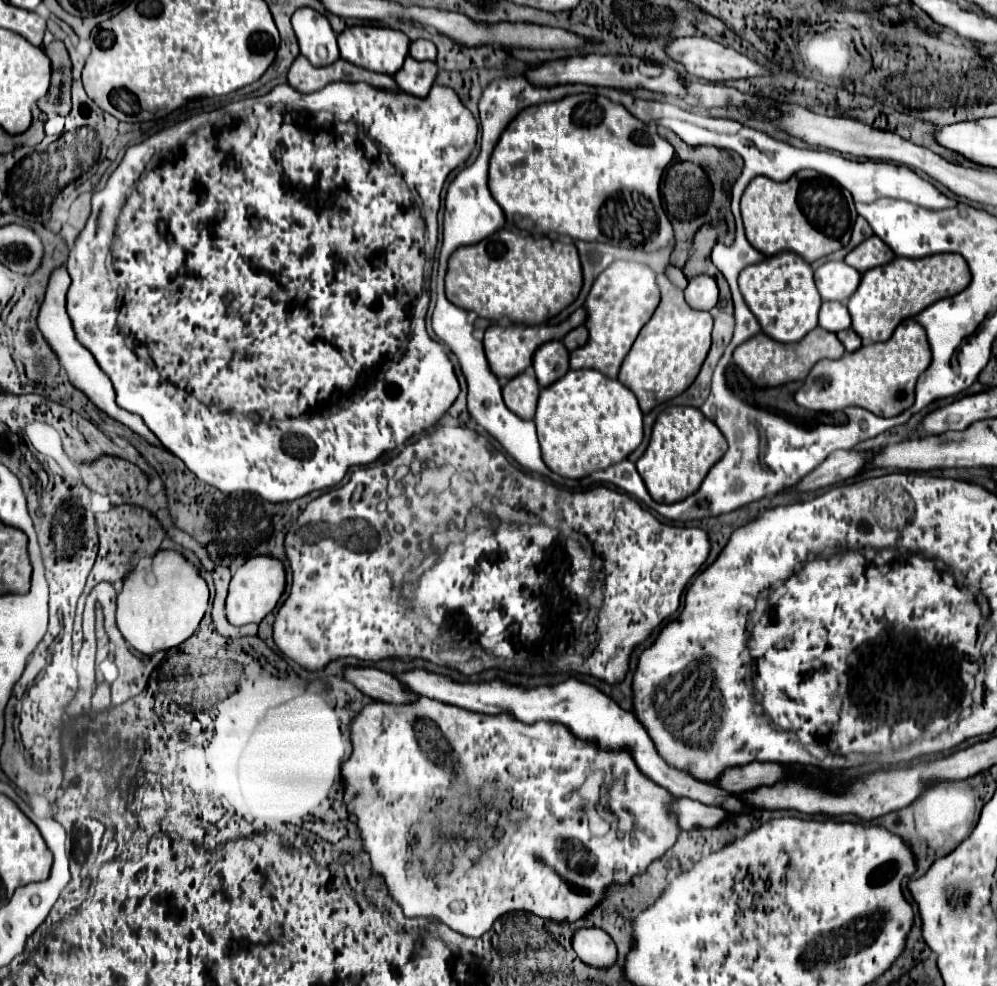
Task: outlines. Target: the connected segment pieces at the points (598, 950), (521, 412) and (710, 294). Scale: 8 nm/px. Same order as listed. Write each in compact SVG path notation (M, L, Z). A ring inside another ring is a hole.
M578 928L572 946L580 960L596 968L606 968L616 960L616 946L602 928Z
M526 368L520 376L508 380L508 384L502 388L502 396L508 410L512 410L516 416L526 420L534 418L538 394L540 394L540 386L536 382L532 368Z
M698 274L694 276L686 290L686 302L690 308L694 310L712 310L718 302L718 286L716 286L716 280L708 274Z

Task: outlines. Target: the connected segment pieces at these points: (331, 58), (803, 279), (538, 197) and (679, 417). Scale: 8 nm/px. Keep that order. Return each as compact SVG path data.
M300 8L292 16L292 28L296 32L300 54L316 68L334 64L338 54L336 34L330 28L330 22L326 16L312 8Z
M780 252L752 264L740 272L738 284L748 308L760 322L762 332L776 342L798 342L818 326L818 310L822 300L814 286L814 272L810 264L798 254Z
M572 94L572 96L564 96L562 100L556 100L556 102L528 106L506 126L506 130L502 132L502 136L490 156L488 186L490 186L494 200L504 210L506 220L522 232L530 232L530 234L558 232L558 234L566 234L574 240L584 240L584 242L606 242L612 246L640 246L644 250L656 250L674 238L674 232L672 232L670 220L666 216L660 194L660 183L672 158L674 158L672 144L666 142L664 138L660 138L654 128L650 128L648 124L644 124L642 120L632 116L622 104L616 104L616 102L612 102L604 96L596 96L596 94Z
M670 406L654 422L650 444L636 468L656 502L674 504L694 494L708 470L726 452L726 440L718 426L710 422L698 408L692 406Z

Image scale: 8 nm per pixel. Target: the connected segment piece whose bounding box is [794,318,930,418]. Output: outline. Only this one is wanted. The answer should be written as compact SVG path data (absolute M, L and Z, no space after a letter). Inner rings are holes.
M906 318L898 324L888 342L862 346L852 354L844 354L838 360L820 360L804 380L802 388L794 394L794 400L816 412L836 412L848 406L860 406L876 416L892 418L914 404L914 386L918 376L930 364L930 346L924 328Z

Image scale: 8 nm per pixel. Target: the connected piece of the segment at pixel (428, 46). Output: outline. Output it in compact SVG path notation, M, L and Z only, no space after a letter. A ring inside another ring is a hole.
M416 40L410 44L410 56L418 62L436 60L436 46L430 40Z

